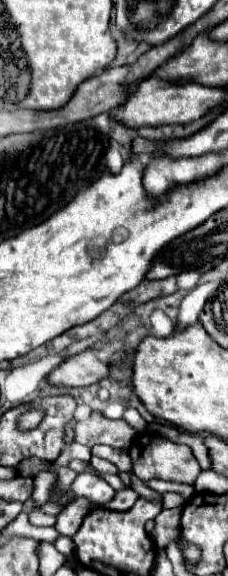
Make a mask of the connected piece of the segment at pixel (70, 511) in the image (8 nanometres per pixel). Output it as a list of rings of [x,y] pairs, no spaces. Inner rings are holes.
[[[78,498],[78,500],[74,500],[70,506],[66,506],[60,514],[58,514],[58,522],[56,522],[56,530],[62,534],[62,536],[74,536],[76,532],[78,532],[80,528],[80,524],[82,524],[82,520],[84,520],[84,516],[92,510],[92,506],[98,506],[98,504],[94,504],[94,502],[90,502],[90,500],[82,500],[82,498]]]

